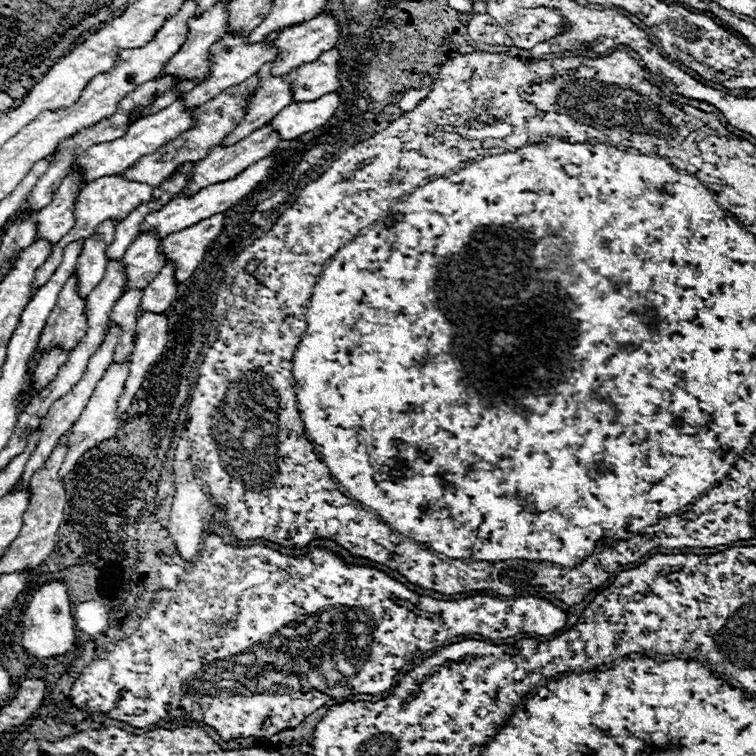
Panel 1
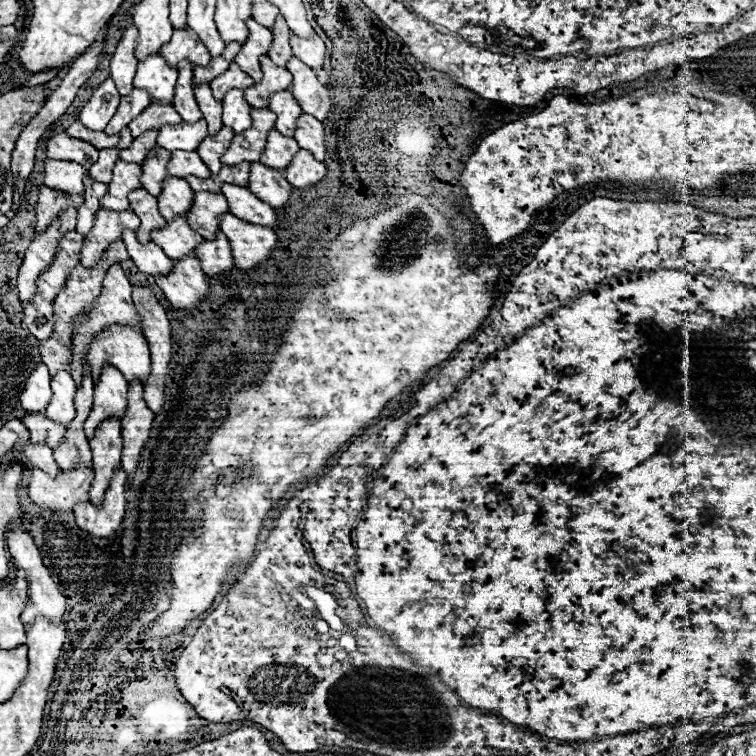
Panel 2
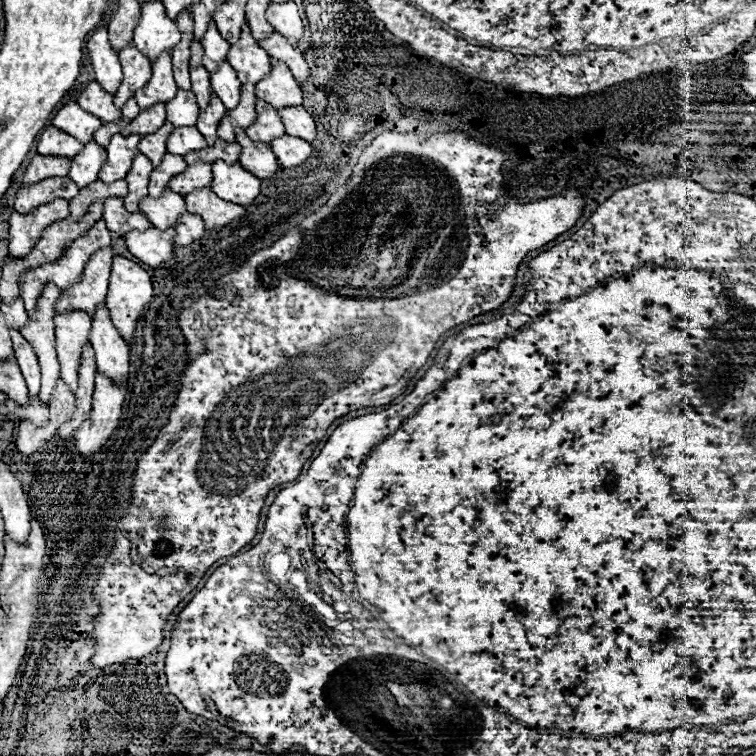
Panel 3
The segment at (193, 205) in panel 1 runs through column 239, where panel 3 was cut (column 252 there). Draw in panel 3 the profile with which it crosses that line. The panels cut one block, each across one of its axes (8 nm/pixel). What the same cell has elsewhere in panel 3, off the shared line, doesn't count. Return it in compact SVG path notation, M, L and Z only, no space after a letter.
M222 160L212 164L214 180L212 180L212 190L228 202L248 206L252 200L260 194L260 180L246 172L240 164L226 164Z

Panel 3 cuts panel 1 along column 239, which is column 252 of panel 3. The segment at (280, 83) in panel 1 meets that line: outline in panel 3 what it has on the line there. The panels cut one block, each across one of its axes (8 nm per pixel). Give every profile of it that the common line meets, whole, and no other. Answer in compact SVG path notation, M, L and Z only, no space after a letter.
M256 100L256 112L258 112L256 122L246 128L246 134L250 140L270 144L274 138L284 136L284 124L278 118L278 112L270 104Z

